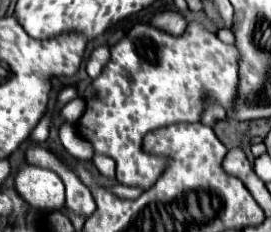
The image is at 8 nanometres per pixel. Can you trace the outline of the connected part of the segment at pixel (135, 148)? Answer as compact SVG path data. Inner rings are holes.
M189 23L185 35L171 37L151 25L133 25L129 33L111 47L111 59L101 75L93 79L93 97L87 99L87 109L77 121L79 135L93 147L95 155L111 157L117 163L117 181L123 185L137 185L149 189L169 165L169 157L153 155L143 149L147 131L181 121L201 121L207 105L221 105L233 113L239 97L239 51L217 39L199 23Z

